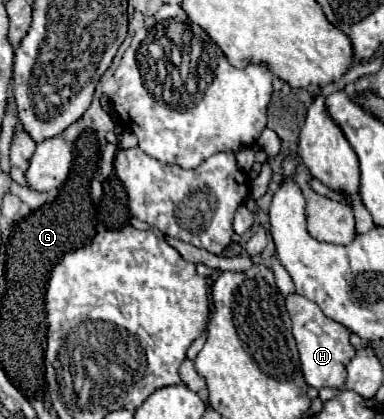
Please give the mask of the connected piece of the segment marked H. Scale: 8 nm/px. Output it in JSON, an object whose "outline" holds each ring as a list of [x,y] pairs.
{"outline":[[[289,294],[285,298],[285,306],[287,306],[287,312],[293,322],[293,336],[297,340],[301,370],[303,370],[307,384],[317,390],[325,388],[325,386],[343,388],[345,378],[347,378],[345,366],[355,356],[355,348],[349,342],[349,330],[343,324],[327,318],[315,302],[311,302],[299,294]]]}

